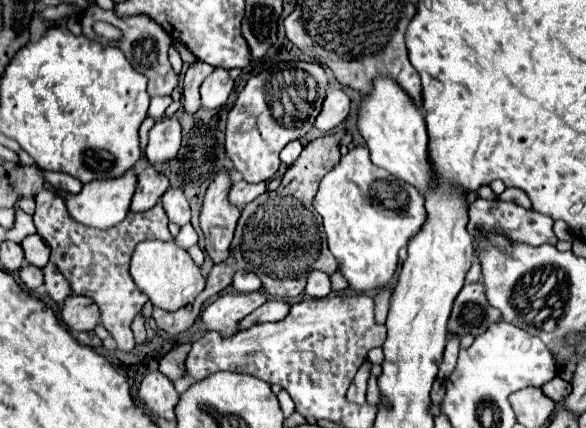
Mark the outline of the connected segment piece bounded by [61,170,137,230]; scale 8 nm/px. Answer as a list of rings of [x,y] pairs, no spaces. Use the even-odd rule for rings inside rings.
[[[129,170],[129,172],[125,172],[125,176],[119,176],[117,180],[89,182],[83,186],[83,190],[79,194],[67,194],[67,192],[61,192],[61,194],[65,194],[67,208],[77,222],[81,222],[85,226],[107,230],[107,228],[113,228],[115,224],[123,222],[123,218],[129,212],[135,188],[137,188],[137,174],[135,174],[135,170]]]

